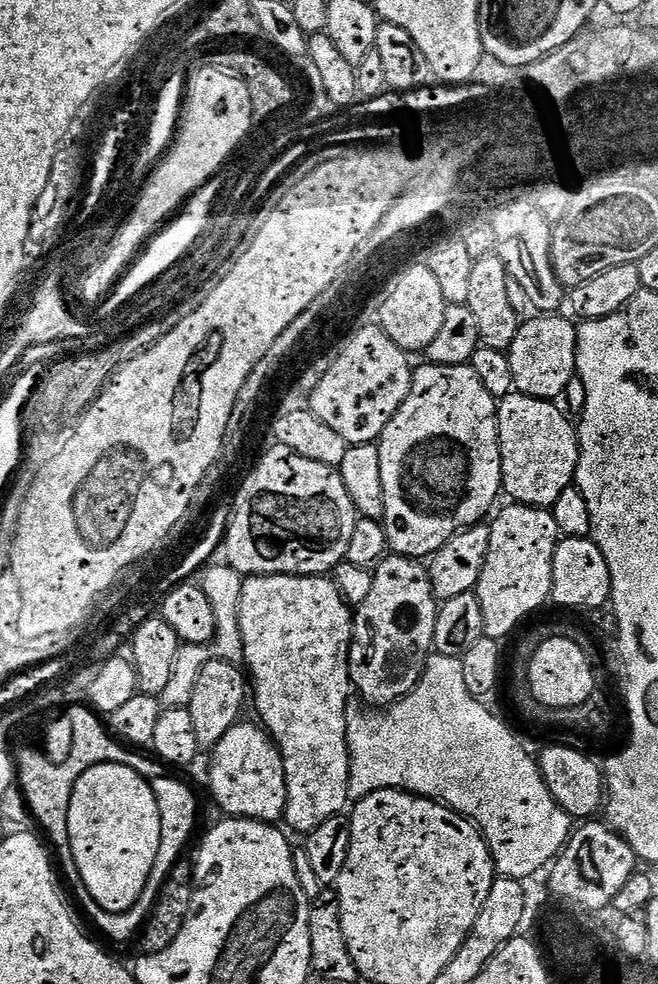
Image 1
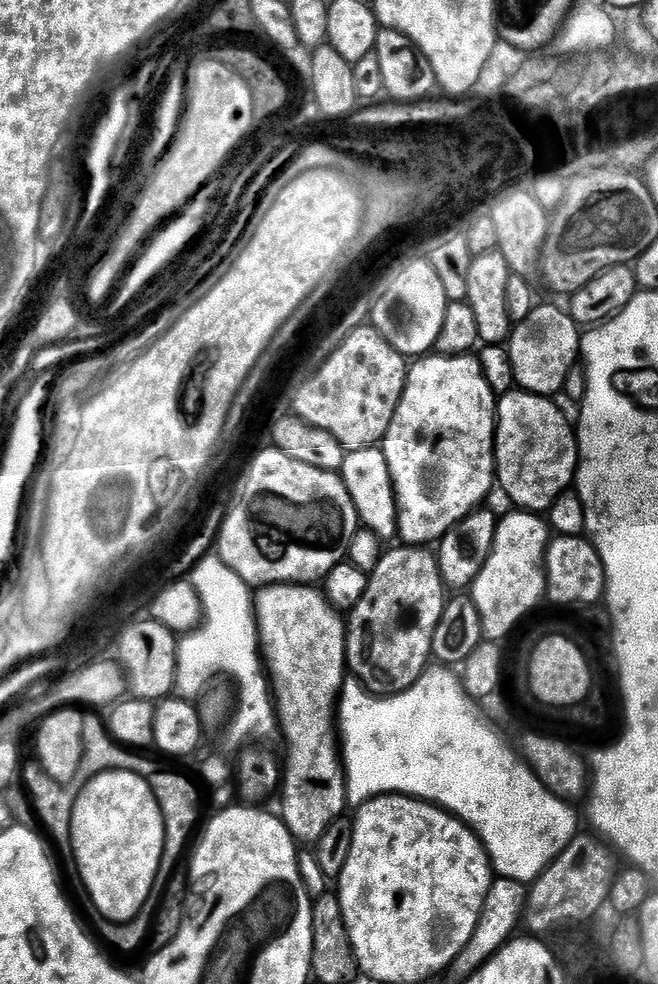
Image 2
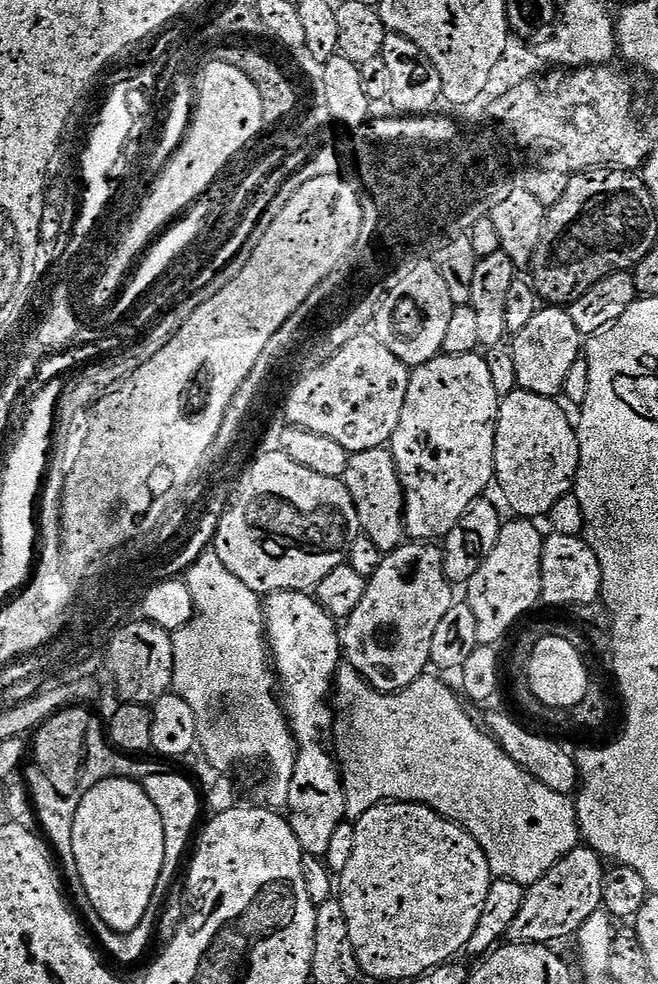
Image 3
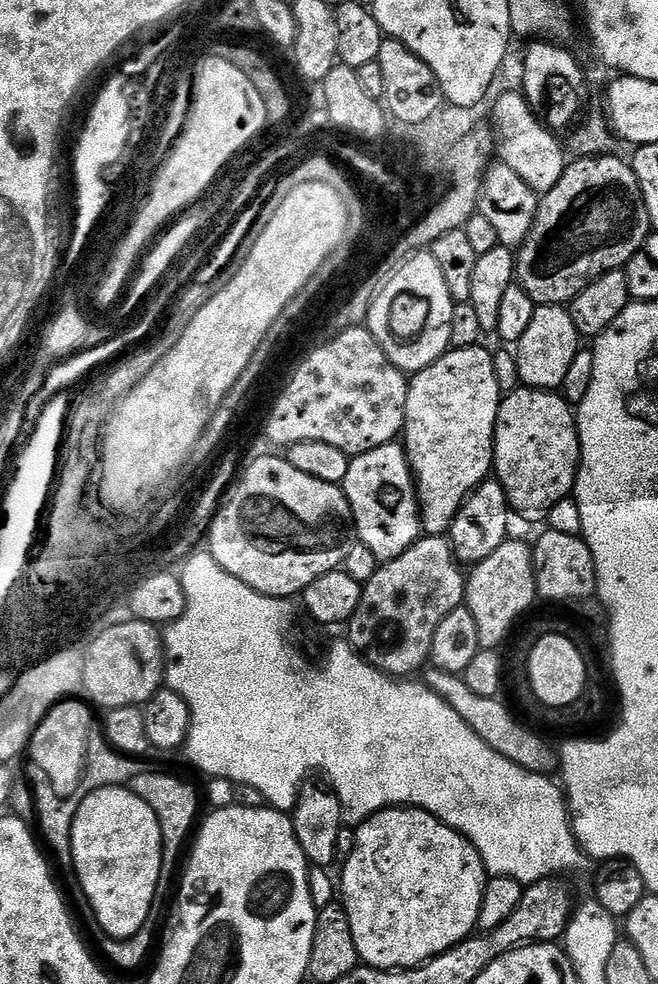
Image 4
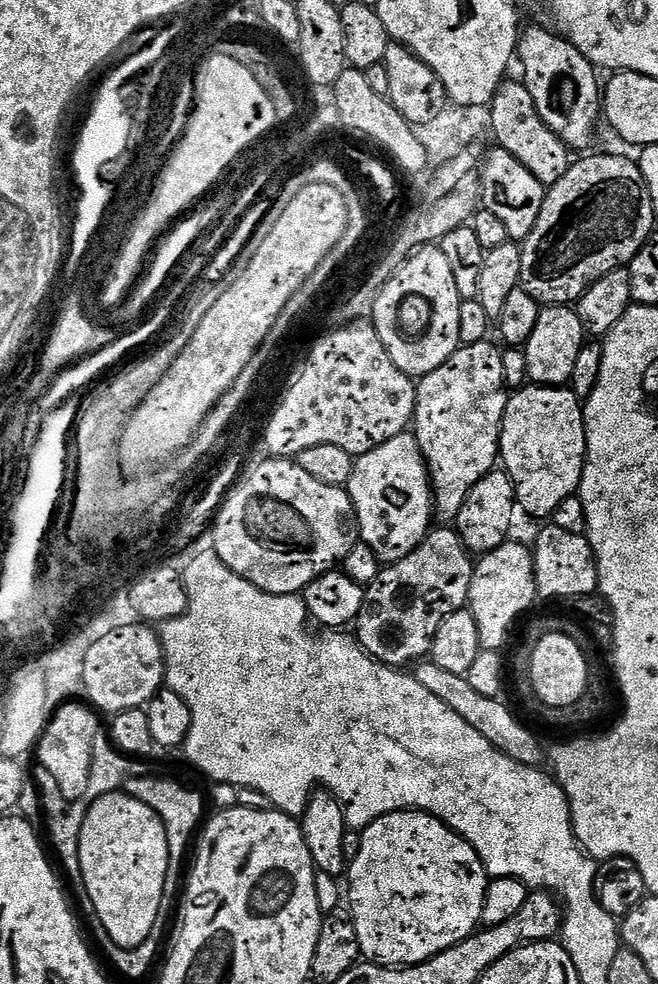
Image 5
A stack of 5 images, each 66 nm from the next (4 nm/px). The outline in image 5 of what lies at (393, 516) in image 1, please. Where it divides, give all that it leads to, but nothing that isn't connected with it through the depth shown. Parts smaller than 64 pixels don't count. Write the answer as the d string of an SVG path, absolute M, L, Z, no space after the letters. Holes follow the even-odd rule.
M485 339L457 348L446 363L438 366L438 370L419 377L416 384L414 435L420 452L424 455L424 464L428 468L434 516L444 526L455 522L462 510L462 502L466 502L472 487L498 464L500 427L510 392L504 378L504 352L490 343Z

